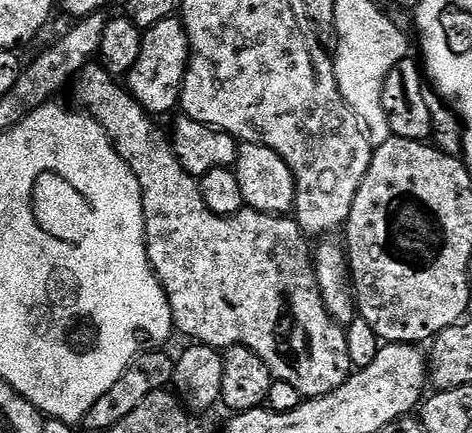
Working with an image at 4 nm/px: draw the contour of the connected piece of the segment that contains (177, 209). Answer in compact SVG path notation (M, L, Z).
M90 64L78 73L73 82L74 86L76 102L74 102L74 105L80 111L98 118L100 124L107 129L107 134L111 141L114 142L119 155L131 165L132 172L139 177L139 183L143 189L147 251L151 257L151 266L155 270L156 276L159 277L159 283L163 285L163 291L167 293L167 299L171 305L171 320L174 329L178 333L180 330L187 338L195 338L191 340L194 340L196 343L212 348L244 346L253 352L257 352L257 356L261 356L261 360L265 360L265 364L271 369L272 379L293 384L303 394L304 399L325 396L329 392L333 392L341 384L345 384L345 380L351 377L353 373L351 357L349 356L349 344L347 343L347 331L332 318L327 309L326 302L322 296L322 290L319 287L319 277L315 275L312 251L310 249L307 251L309 238L308 235L303 233L303 229L299 227L298 221L291 216L266 214L260 210L252 210L250 208L245 208L228 218L221 214L214 214L209 208L209 204L205 202L205 196L201 194L199 179L192 176L177 160L177 156L171 148L168 135L164 131L163 134L159 131L159 126L155 123L158 121L143 109L142 104L131 95L131 91L127 89L122 81L117 80L116 75L109 73L101 64Z

